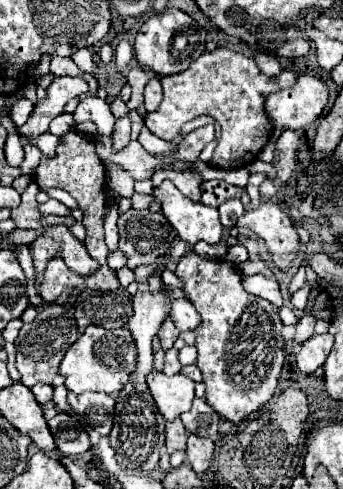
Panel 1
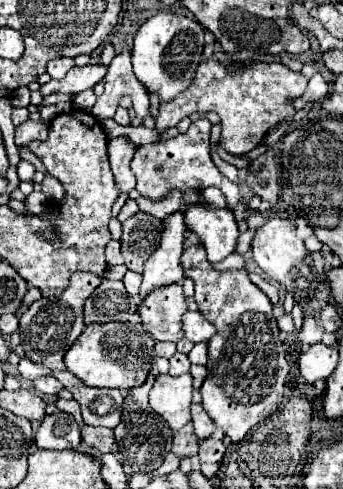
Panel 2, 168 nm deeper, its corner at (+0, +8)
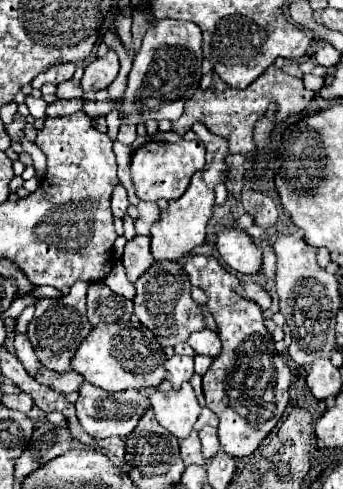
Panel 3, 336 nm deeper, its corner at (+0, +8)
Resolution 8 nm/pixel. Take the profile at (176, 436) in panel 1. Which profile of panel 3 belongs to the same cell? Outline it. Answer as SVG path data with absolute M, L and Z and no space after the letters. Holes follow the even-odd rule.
M193 430L185 440L181 440L181 460L189 466L189 464L203 464L203 456L201 456L201 442L197 432Z

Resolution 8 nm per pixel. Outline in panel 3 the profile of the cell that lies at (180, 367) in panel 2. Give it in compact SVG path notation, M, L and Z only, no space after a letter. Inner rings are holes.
M173 356L165 362L165 368L169 372L169 382L173 390L179 390L183 382L189 382L193 376L193 358L189 356Z

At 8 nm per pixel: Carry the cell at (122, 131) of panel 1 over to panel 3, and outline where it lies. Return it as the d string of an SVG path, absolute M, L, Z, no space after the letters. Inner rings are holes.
M119 184L113 192L113 198L111 198L111 208L113 208L113 216L115 218L123 218L127 214L127 206L129 206L129 200L127 200L127 192L125 188Z

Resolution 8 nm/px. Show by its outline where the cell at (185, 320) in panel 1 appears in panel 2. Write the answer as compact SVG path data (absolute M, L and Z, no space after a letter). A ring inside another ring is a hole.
M187 310L183 314L183 332L185 338L191 342L207 342L215 334L215 326L203 318L201 312Z

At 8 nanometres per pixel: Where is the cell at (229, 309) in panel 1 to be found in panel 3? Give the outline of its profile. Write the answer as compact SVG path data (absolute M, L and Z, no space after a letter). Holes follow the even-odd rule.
M189 256L185 270L191 284L207 292L207 306L219 326L223 344L221 356L213 360L203 376L207 408L219 416L219 440L223 450L229 456L247 458L281 420L289 402L291 370L275 352L275 342L263 324L261 308L233 290L239 284L237 276L229 274L213 256Z

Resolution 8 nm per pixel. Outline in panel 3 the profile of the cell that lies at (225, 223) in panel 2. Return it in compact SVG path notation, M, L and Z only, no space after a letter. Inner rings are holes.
M225 228L217 232L215 246L221 258L239 274L257 274L261 270L261 250L247 232Z

